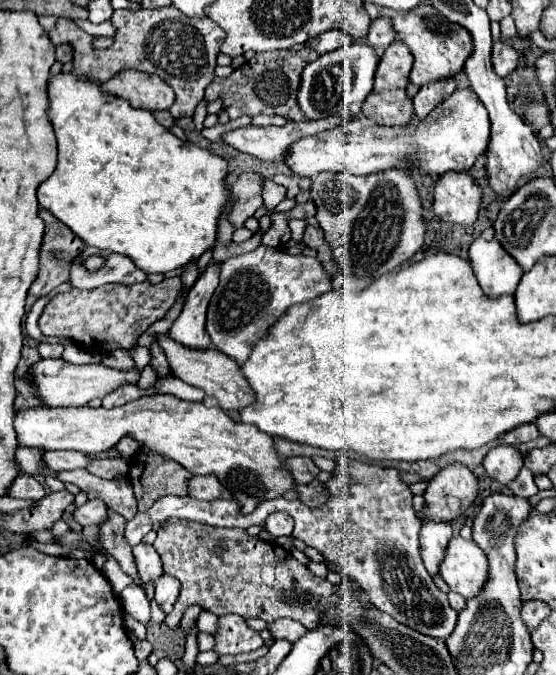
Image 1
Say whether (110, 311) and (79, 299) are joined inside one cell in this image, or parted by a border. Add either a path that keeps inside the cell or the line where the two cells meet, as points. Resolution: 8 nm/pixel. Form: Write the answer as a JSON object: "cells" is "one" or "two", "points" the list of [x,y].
{"cells":"one","points":[[95,306]]}

